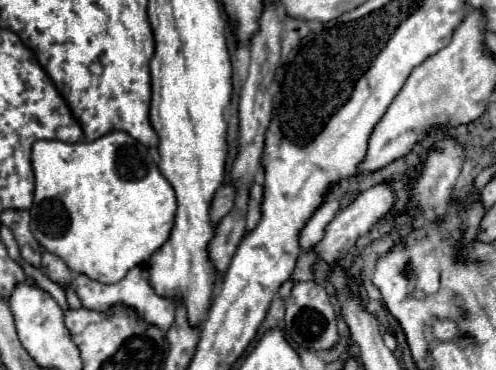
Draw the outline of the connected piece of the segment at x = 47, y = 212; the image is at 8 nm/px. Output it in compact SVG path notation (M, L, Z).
M109 132L89 144L39 140L33 144L31 164L35 172L35 200L31 206L33 236L73 272L85 274L103 284L119 282L127 270L149 262L149 258L169 240L175 224L175 192L171 184L163 180L149 150L129 134Z

